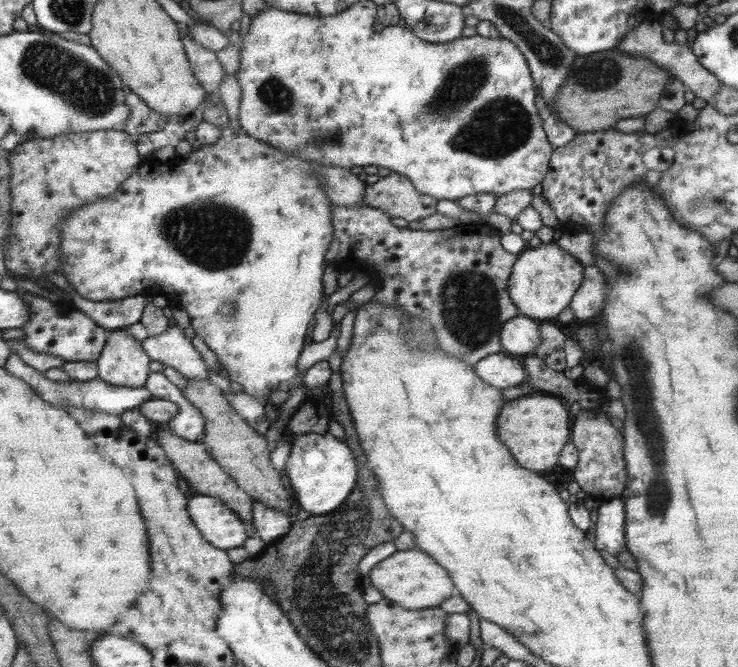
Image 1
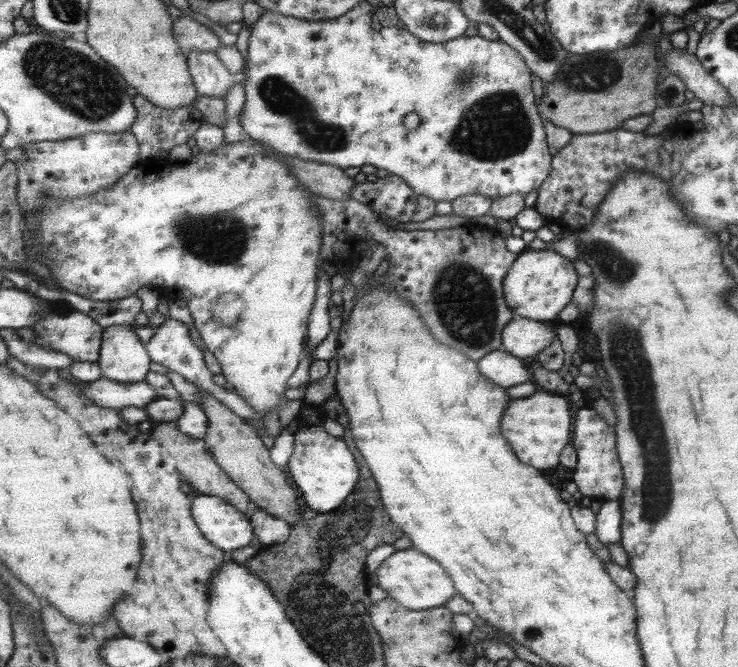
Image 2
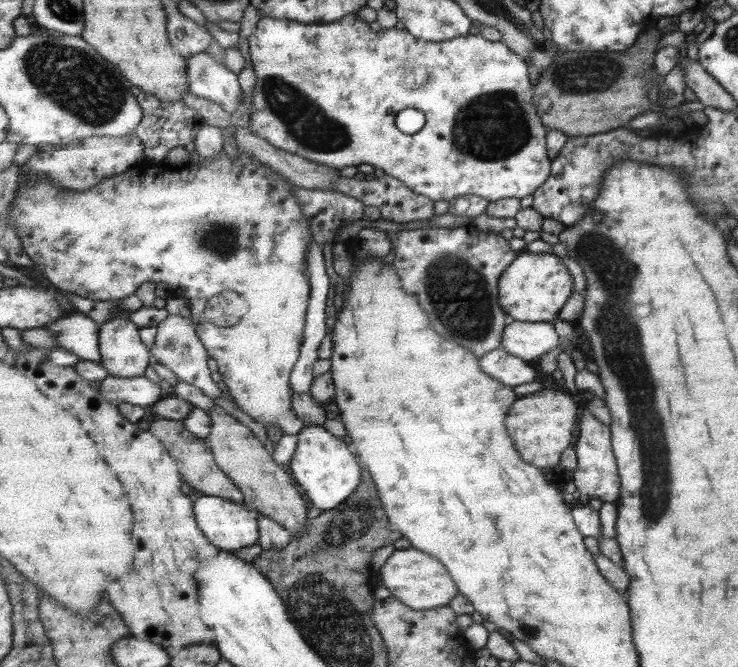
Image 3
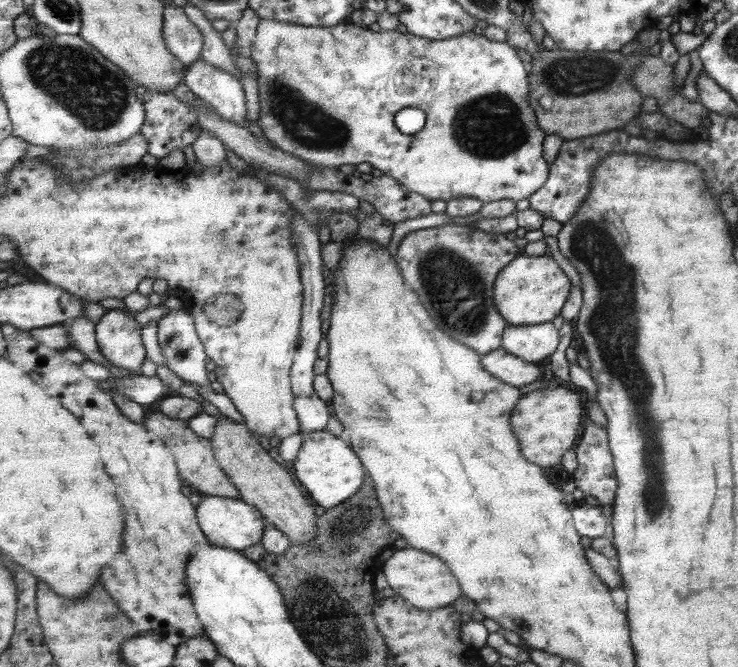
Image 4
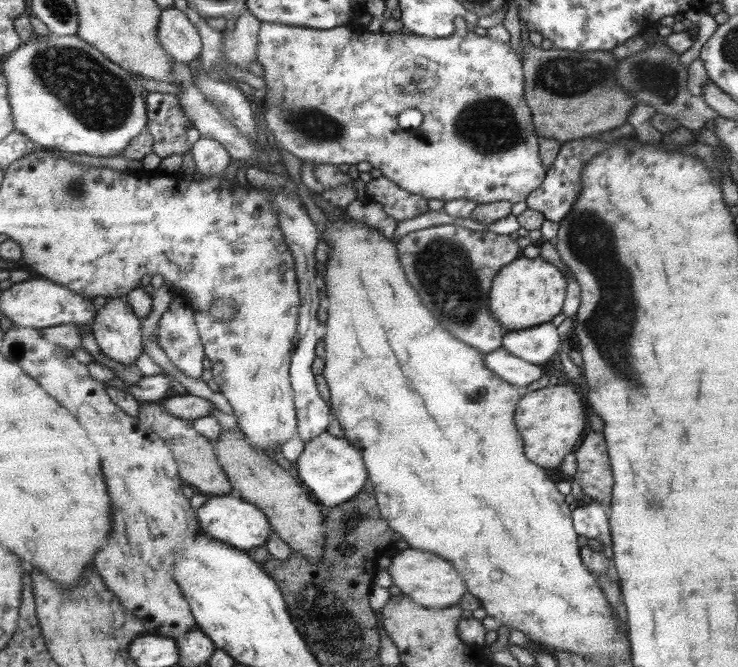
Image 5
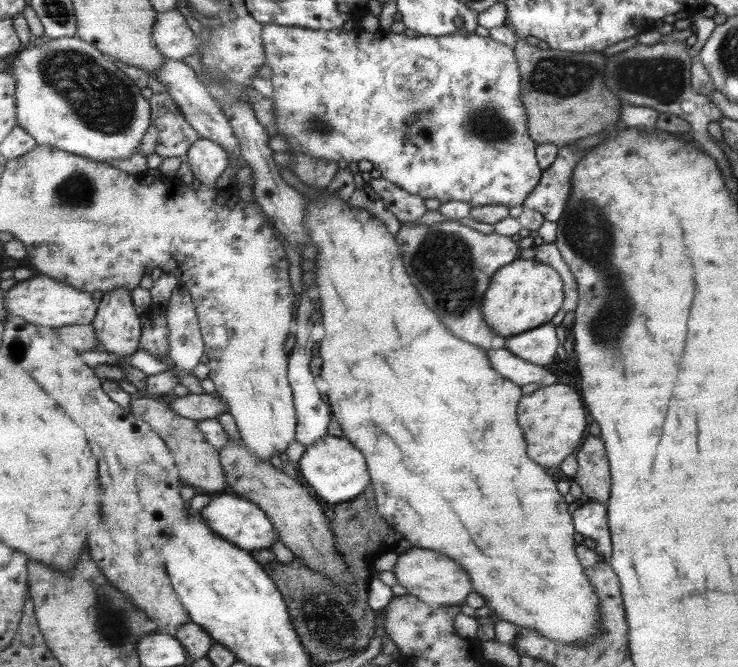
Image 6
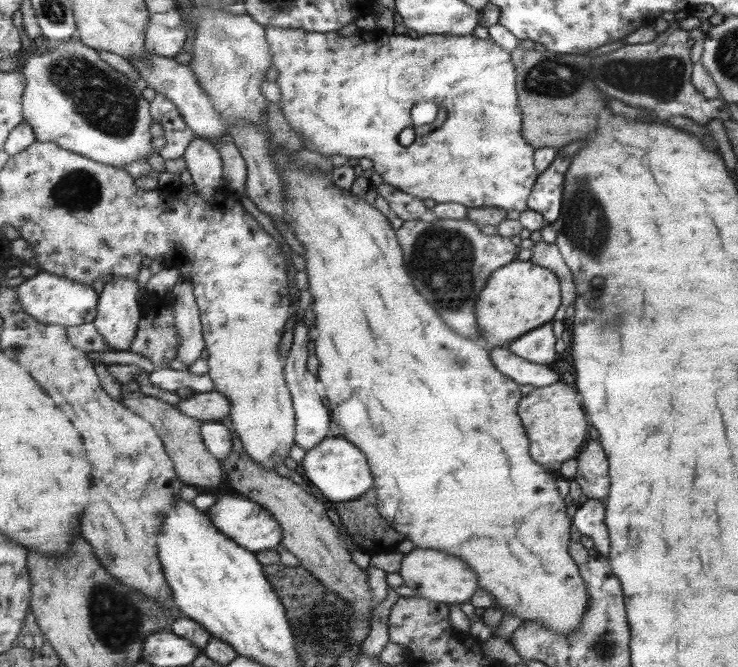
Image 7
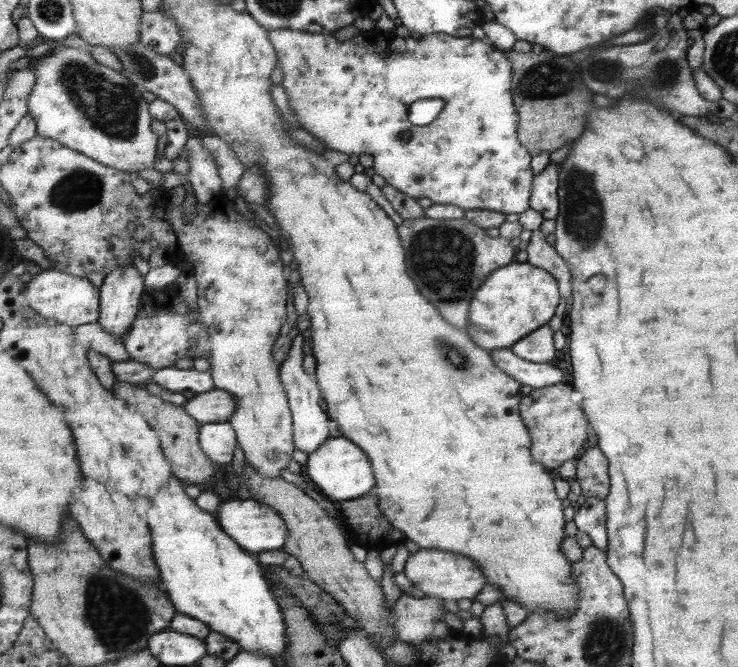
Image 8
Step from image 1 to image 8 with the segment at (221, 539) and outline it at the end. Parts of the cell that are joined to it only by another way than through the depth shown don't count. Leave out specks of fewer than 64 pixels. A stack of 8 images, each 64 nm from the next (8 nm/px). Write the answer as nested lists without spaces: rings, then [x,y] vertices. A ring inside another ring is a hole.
[[[229,498],[221,501],[217,507],[218,521],[223,528],[242,549],[248,553],[261,553],[265,551],[279,551],[288,536],[288,528],[282,516],[275,509],[268,507],[259,501],[239,498]]]

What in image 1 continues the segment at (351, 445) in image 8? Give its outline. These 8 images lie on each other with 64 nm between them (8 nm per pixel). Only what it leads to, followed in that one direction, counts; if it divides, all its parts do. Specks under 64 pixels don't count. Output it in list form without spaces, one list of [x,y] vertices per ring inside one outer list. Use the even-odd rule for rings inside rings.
[[[307,433],[291,440],[290,455],[283,471],[287,472],[296,501],[309,514],[327,514],[337,508],[353,490],[358,478],[357,461],[350,447],[331,433]]]

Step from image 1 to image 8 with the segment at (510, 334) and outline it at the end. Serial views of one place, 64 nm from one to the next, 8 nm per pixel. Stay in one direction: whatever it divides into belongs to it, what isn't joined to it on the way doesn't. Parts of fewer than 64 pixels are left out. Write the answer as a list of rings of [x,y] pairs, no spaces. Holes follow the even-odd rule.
[[[548,324],[531,332],[530,335],[524,336],[518,340],[514,346],[509,349],[515,356],[522,357],[523,360],[532,363],[549,363],[555,356],[555,349],[552,343],[553,332]]]

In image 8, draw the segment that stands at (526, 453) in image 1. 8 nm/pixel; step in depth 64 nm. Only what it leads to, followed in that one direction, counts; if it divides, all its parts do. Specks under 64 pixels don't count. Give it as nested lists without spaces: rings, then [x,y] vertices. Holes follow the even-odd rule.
[[[561,382],[523,396],[523,420],[527,420],[527,428],[531,428],[531,456],[552,471],[560,468],[561,462],[573,460],[587,438],[585,416],[579,404],[569,398],[571,392],[571,385]]]

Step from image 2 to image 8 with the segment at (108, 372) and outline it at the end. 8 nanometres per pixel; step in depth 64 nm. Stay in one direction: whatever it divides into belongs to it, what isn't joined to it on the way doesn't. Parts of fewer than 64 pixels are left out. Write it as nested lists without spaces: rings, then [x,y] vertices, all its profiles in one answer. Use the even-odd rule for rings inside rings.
[[[134,266],[114,268],[104,276],[99,290],[100,315],[96,323],[103,332],[122,340],[141,306],[143,277]]]

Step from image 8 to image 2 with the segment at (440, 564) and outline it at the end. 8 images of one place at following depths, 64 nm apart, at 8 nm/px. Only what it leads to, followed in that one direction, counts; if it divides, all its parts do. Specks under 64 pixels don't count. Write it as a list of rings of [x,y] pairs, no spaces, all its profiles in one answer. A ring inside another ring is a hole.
[[[413,548],[394,551],[382,561],[373,574],[377,578],[377,586],[386,592],[387,597],[393,598],[400,605],[403,605],[403,608],[412,611],[444,606],[448,600],[457,594],[446,569],[438,561],[428,557],[426,553]]]

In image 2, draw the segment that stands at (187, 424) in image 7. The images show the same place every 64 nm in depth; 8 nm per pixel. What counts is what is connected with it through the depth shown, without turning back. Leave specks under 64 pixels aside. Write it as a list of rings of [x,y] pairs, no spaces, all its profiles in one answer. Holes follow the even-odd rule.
[[[175,421],[160,422],[149,433],[172,456],[175,468],[178,468],[179,472],[182,472],[183,480],[187,481],[190,488],[197,490],[200,495],[219,497],[233,505],[236,509],[239,509],[245,515],[247,506],[246,493],[223,472],[221,466],[217,464],[211,452],[206,447],[206,441],[187,436],[187,433],[179,430]]]

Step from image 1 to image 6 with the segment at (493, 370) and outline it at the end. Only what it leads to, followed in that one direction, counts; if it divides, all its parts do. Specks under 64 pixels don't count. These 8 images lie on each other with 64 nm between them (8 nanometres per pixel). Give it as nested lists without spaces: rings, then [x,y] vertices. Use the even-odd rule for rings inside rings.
[[[489,348],[486,350],[486,355],[495,372],[505,376],[507,380],[513,381],[520,387],[524,384],[531,384],[531,382],[537,382],[541,386],[549,386],[556,382],[555,376],[547,369],[543,369],[542,365],[531,364],[521,357],[516,357],[514,353],[505,348]]]

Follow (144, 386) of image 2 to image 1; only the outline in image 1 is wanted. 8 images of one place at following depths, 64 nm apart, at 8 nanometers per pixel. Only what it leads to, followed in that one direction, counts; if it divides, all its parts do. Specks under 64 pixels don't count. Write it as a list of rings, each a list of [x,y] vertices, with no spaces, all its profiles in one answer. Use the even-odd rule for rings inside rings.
[[[10,352],[9,358],[2,366],[7,369],[12,375],[19,377],[25,381],[43,400],[49,401],[56,407],[66,410],[67,407],[83,407],[86,409],[99,409],[101,412],[108,412],[114,415],[121,415],[126,410],[138,408],[145,401],[153,398],[151,393],[144,387],[126,387],[109,384],[107,381],[102,381],[99,377],[93,380],[81,381],[64,381],[58,383],[51,381],[43,376],[42,373],[33,370],[27,366],[14,352]]]

